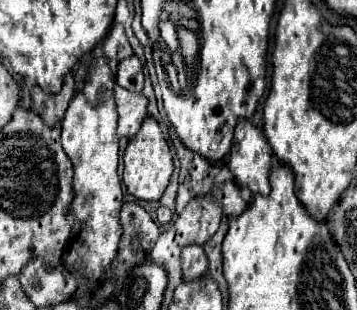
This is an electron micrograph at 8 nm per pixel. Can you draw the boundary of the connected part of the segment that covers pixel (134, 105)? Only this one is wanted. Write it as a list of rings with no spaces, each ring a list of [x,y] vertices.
[[[116,86],[116,108],[118,108],[118,136],[126,136],[132,138],[142,120],[148,116],[146,110],[146,98],[142,94],[134,94],[134,92],[126,92],[126,88]]]

